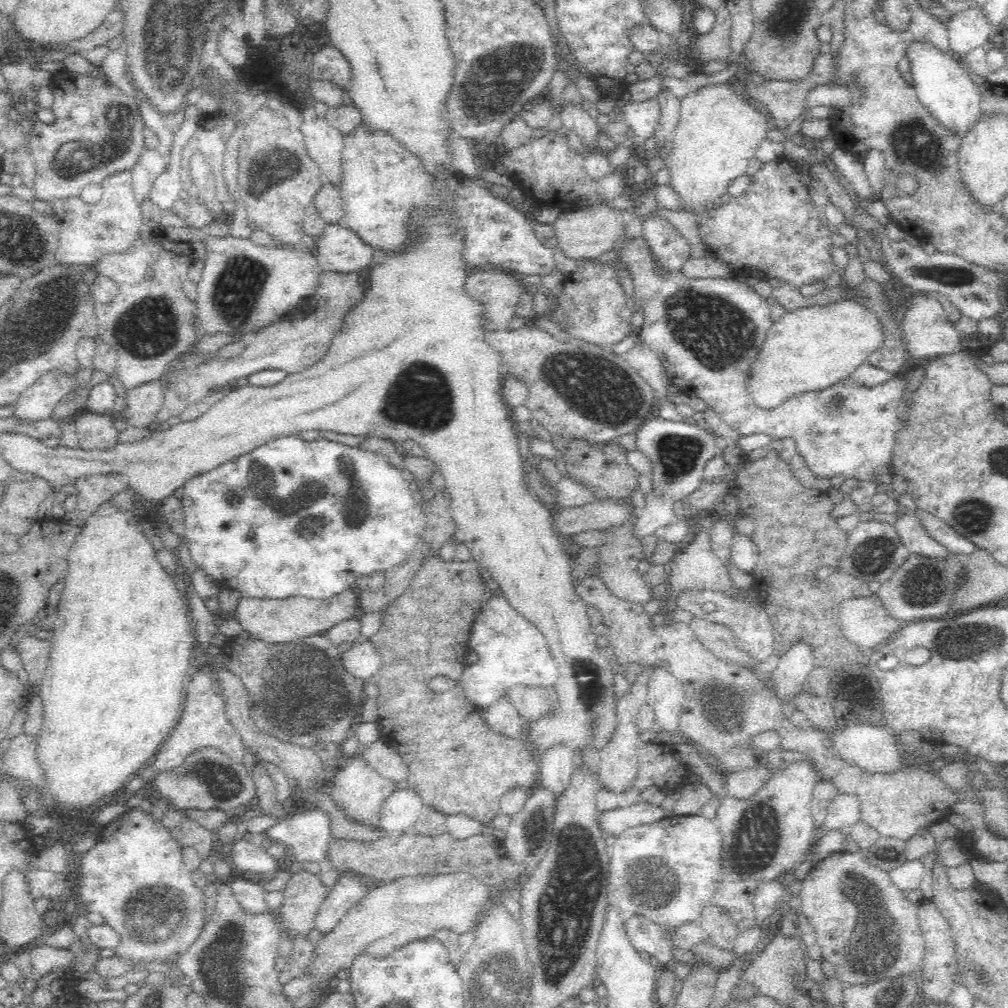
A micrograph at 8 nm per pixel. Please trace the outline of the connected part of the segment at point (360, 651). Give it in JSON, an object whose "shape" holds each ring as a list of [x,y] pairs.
{"shape":[[[366,639],[358,641],[339,656],[344,666],[342,671],[363,683],[366,683],[378,668],[378,653]]]}

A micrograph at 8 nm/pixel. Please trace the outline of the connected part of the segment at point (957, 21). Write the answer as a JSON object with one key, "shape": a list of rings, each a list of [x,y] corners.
{"shape":[[[981,5],[951,15],[945,25],[951,53],[957,52],[961,56],[973,48],[989,46],[988,40],[997,30],[989,20],[989,13]]]}

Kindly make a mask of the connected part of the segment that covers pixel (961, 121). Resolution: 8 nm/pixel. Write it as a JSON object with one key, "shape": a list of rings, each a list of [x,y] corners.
{"shape":[[[922,43],[912,45],[907,56],[912,63],[910,82],[918,92],[918,98],[924,104],[924,108],[936,118],[936,122],[944,130],[952,132],[954,136],[964,138],[976,126],[982,114],[980,93],[964,72],[964,64],[961,61],[954,61],[951,54],[940,53]]]}

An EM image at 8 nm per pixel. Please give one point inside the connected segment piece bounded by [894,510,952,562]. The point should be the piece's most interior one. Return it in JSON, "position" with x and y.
{"position":[915,539]}

